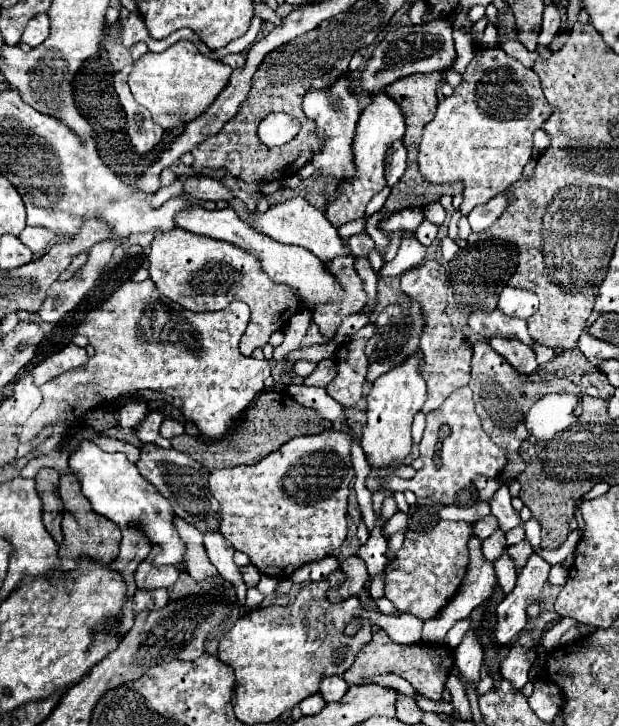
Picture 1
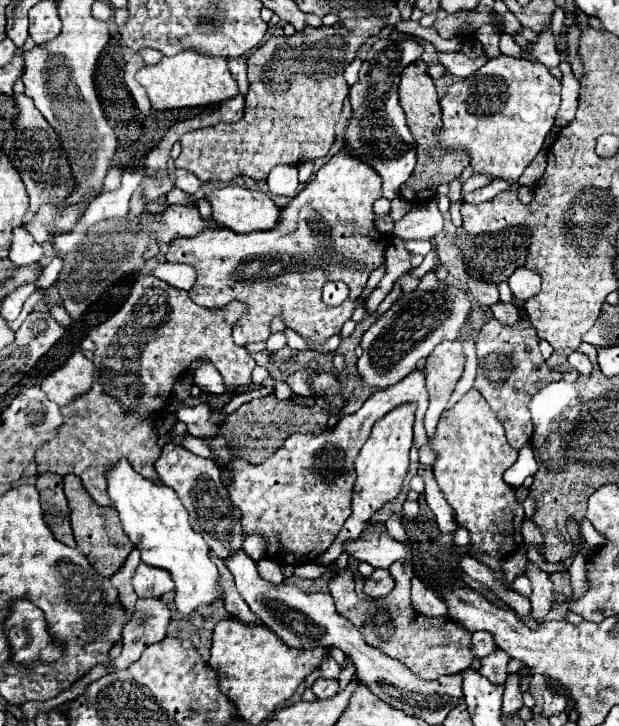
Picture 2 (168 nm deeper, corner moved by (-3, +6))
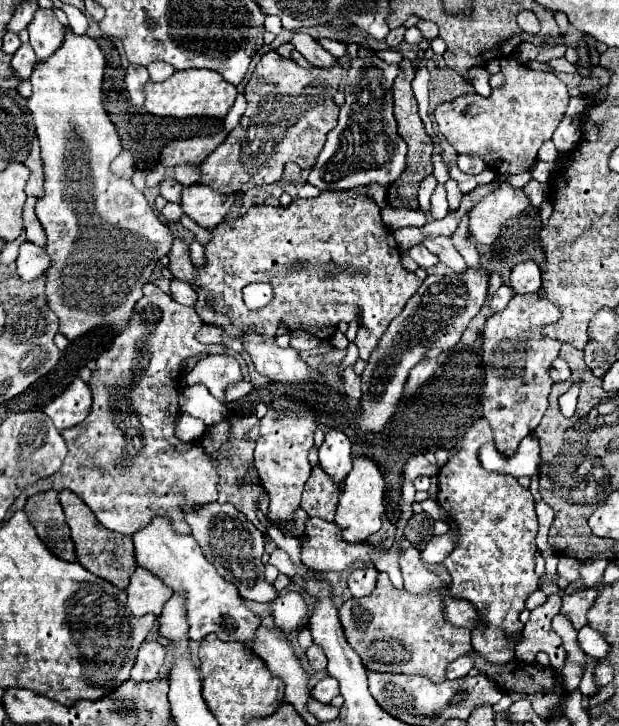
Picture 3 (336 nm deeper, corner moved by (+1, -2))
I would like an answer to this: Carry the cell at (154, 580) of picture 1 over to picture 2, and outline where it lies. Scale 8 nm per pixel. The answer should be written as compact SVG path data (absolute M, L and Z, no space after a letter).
M140 564L132 578L132 586L138 598L154 598L154 596L164 596L166 592L170 592L174 588L174 582L166 570Z

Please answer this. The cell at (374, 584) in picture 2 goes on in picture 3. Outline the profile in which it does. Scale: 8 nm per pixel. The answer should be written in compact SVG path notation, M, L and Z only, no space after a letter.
M354 568L352 574L348 576L348 590L352 592L354 598L360 598L360 596L368 596L372 592L372 588L376 586L376 574L378 570L376 568Z

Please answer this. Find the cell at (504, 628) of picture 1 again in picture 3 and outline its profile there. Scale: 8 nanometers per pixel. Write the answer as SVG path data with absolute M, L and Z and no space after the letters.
M460 656L452 664L446 666L446 678L454 680L454 678L460 678L460 676L466 676L472 668L474 668L474 660L470 656Z

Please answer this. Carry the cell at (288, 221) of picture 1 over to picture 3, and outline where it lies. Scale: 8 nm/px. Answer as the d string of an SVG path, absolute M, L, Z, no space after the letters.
M184 186L180 192L180 206L202 228L216 228L230 210L230 196L214 192L210 186Z

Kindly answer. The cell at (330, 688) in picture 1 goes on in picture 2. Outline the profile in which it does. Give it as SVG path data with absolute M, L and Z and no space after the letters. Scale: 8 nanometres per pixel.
M334 658L324 660L324 664L320 666L320 676L322 676L322 678L338 678L340 672L342 672L342 668L336 664Z

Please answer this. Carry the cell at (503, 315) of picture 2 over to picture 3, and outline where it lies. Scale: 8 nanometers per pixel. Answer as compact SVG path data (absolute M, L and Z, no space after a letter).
M502 284L502 286L494 292L494 296L492 296L492 300L490 300L490 306L494 308L494 312L500 312L500 308L504 308L504 306L510 302L512 296L514 296L512 288L506 286L506 284Z

